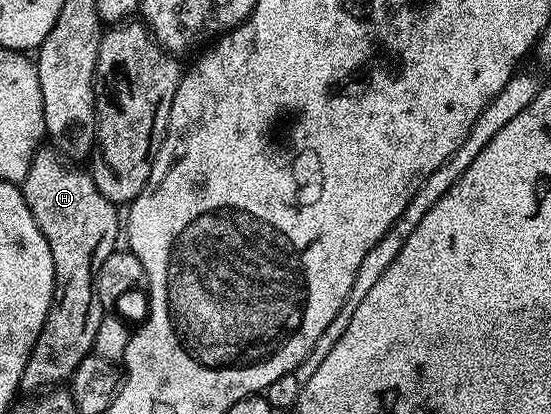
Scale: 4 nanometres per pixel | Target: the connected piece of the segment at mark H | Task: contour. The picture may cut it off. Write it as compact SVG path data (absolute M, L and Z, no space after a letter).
M53 146L39 147L34 153L34 160L26 169L26 177L21 180L20 187L24 202L28 202L28 210L32 210L32 218L36 226L44 234L48 242L48 250L52 250L52 266L54 267L54 301L46 315L44 326L36 338L30 351L28 362L24 366L21 391L37 393L39 390L50 390L62 386L73 376L76 366L84 362L86 356L94 351L96 332L104 317L104 309L96 294L94 276L100 274L100 266L104 266L104 258L114 251L117 228L120 225L119 209L100 190L96 190L96 182L89 171L86 172L77 163L63 157Z

